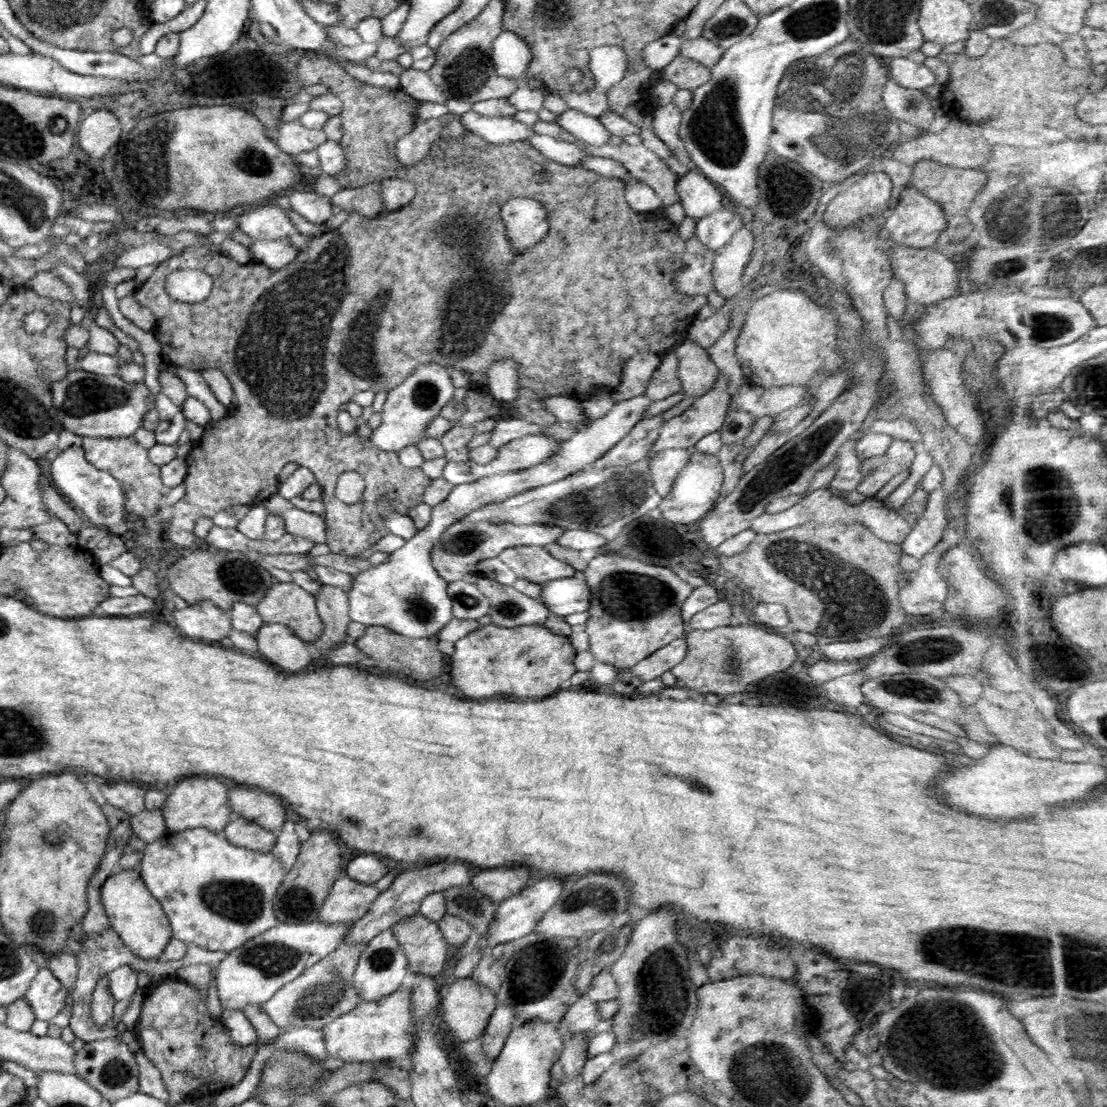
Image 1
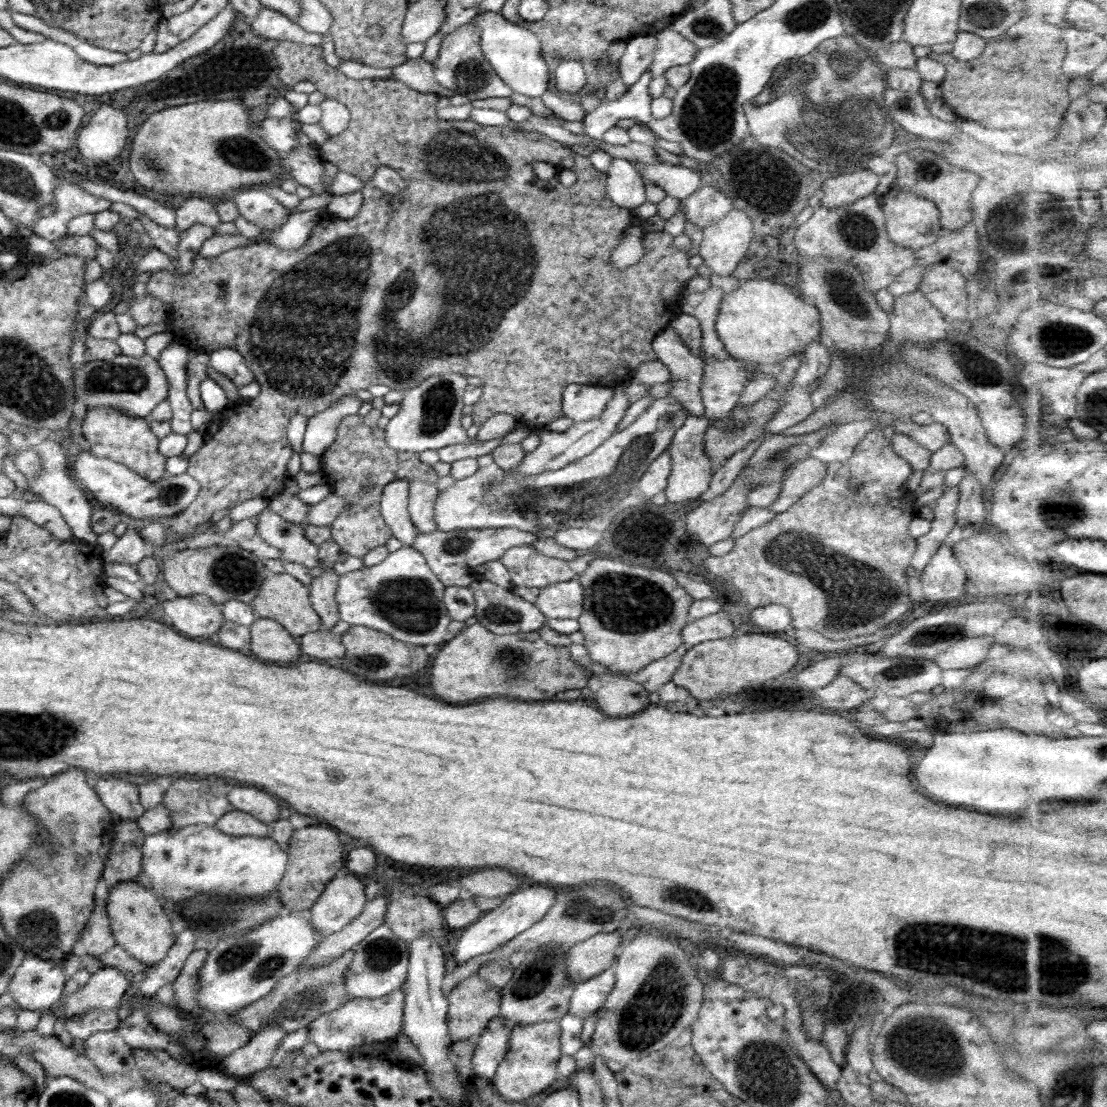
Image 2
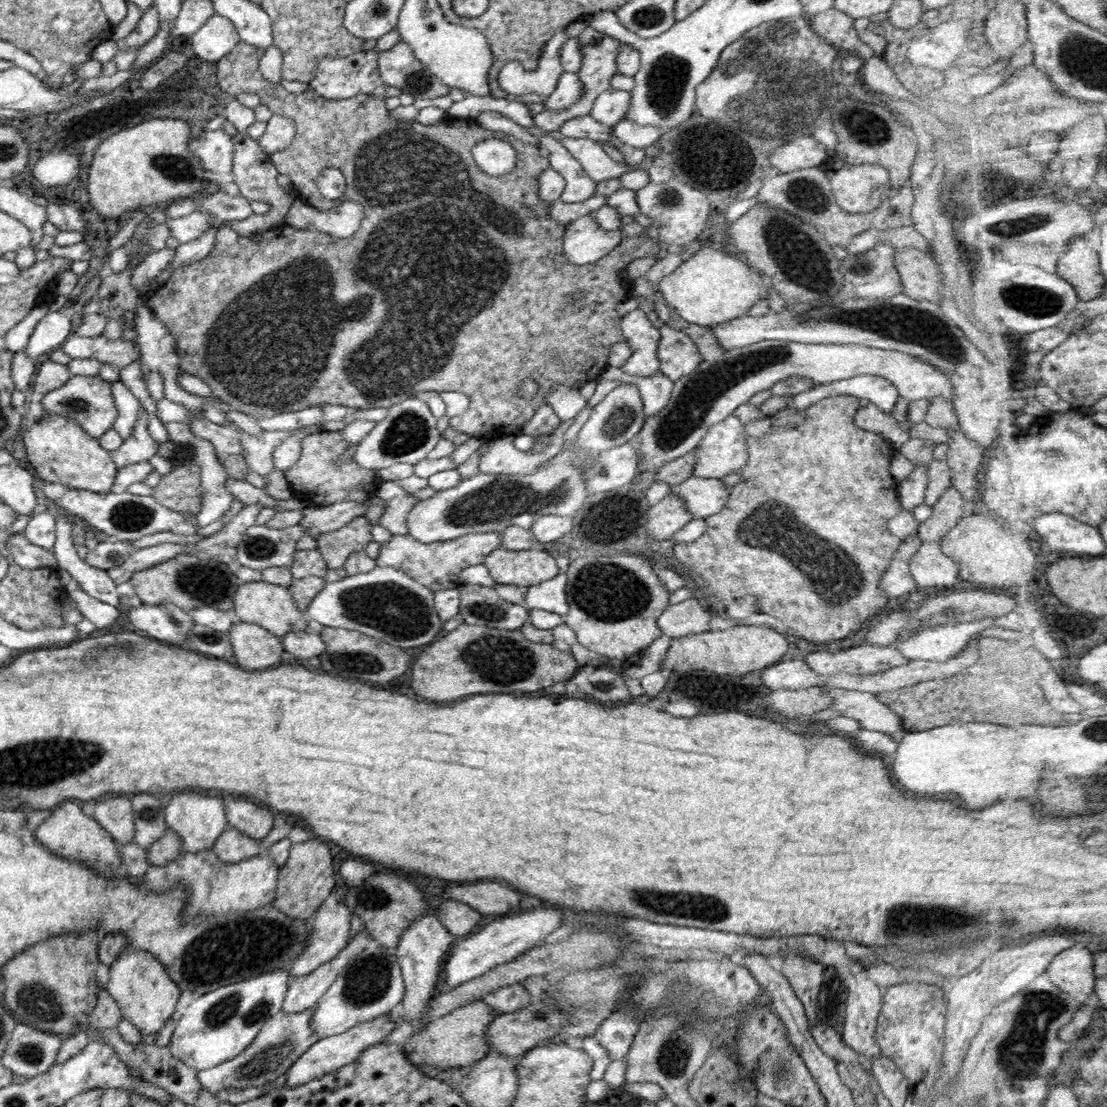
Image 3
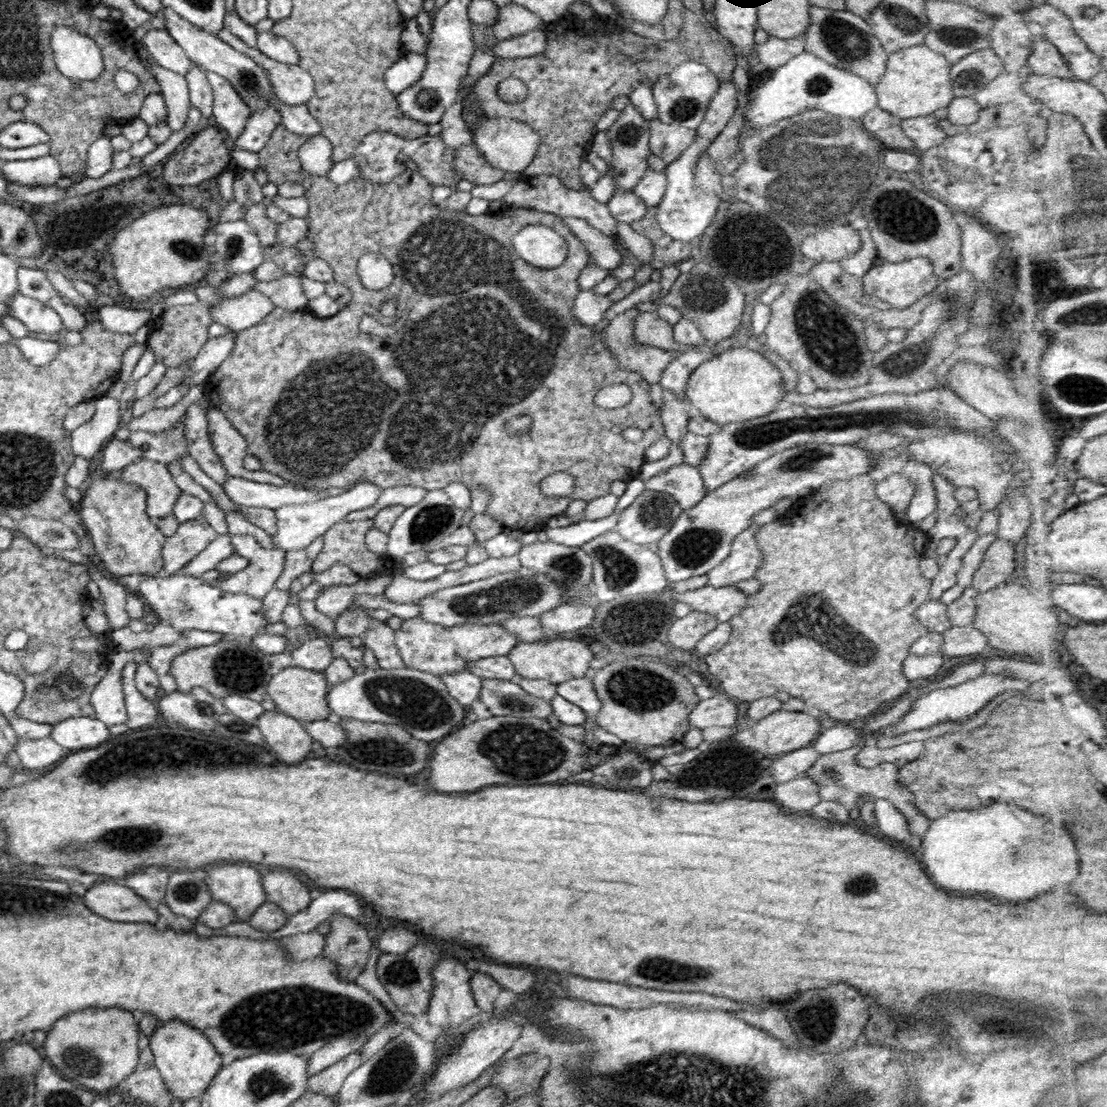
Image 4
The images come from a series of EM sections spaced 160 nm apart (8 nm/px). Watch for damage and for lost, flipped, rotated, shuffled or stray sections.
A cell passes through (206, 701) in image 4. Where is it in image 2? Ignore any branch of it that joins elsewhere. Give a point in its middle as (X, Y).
(197, 616)

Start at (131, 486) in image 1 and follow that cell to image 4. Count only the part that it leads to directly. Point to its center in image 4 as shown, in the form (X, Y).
(128, 542)

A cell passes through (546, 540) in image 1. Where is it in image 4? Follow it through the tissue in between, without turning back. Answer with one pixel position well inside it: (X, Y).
(425, 646)

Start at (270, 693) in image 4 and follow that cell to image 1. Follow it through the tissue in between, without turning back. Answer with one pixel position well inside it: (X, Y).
(288, 603)

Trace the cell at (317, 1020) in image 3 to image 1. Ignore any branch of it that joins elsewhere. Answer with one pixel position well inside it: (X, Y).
(381, 968)

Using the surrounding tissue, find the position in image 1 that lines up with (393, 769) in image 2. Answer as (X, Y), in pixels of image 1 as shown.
(402, 768)

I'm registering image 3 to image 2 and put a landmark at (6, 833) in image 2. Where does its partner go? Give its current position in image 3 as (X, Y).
(0, 887)

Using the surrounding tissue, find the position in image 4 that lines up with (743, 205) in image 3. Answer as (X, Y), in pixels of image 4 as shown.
(781, 302)

